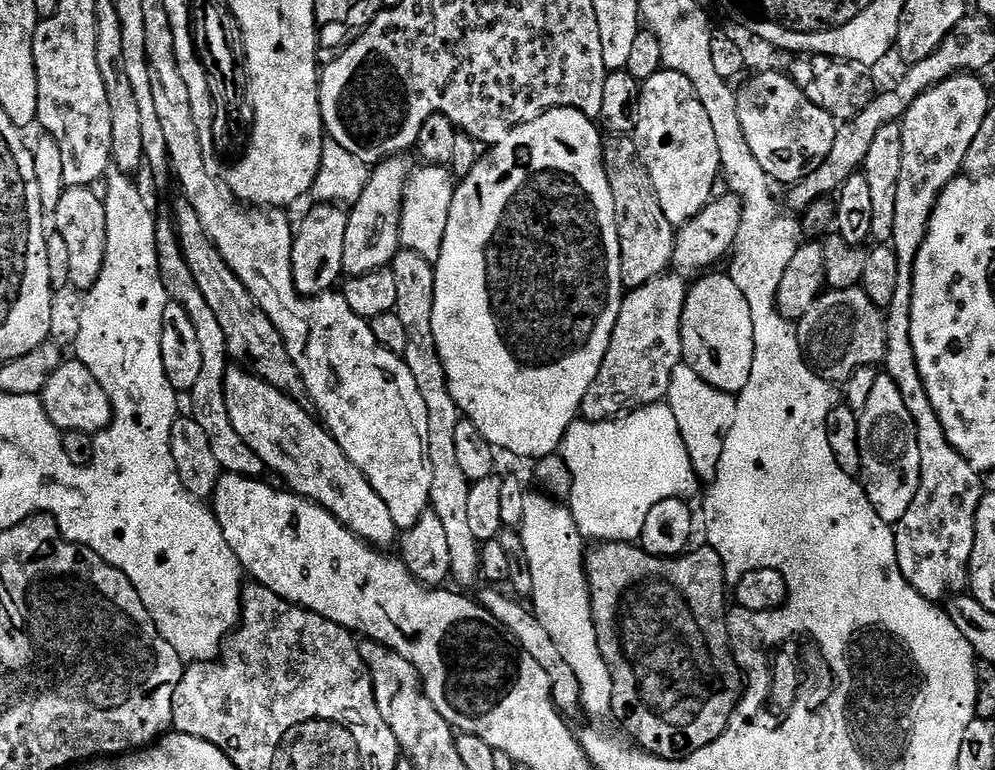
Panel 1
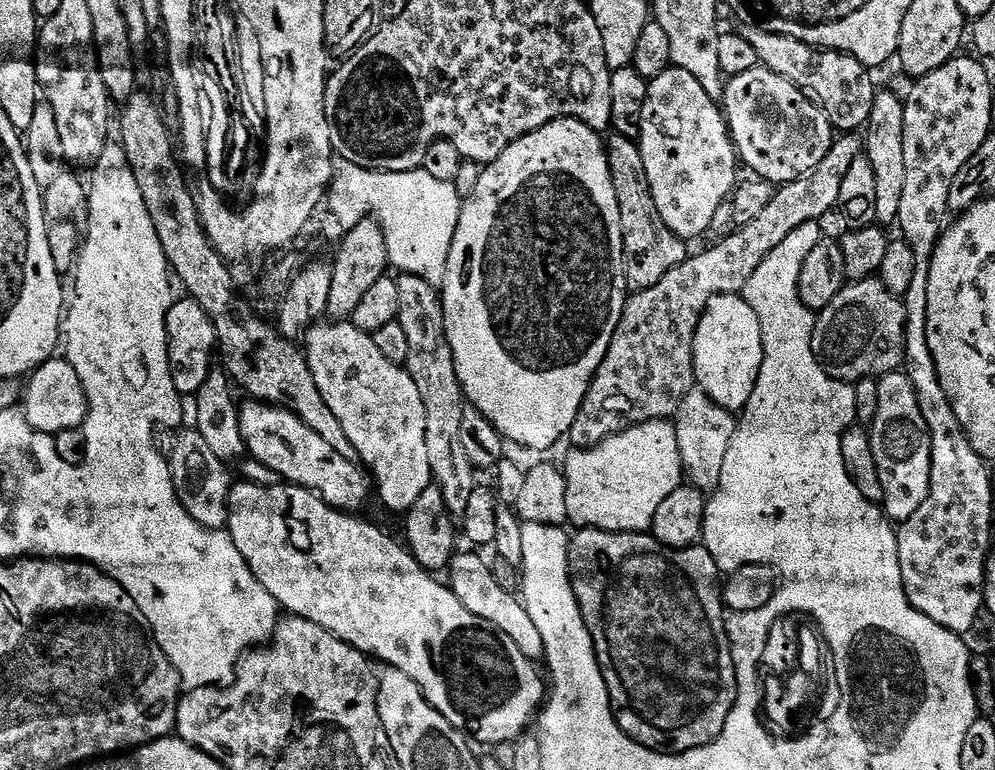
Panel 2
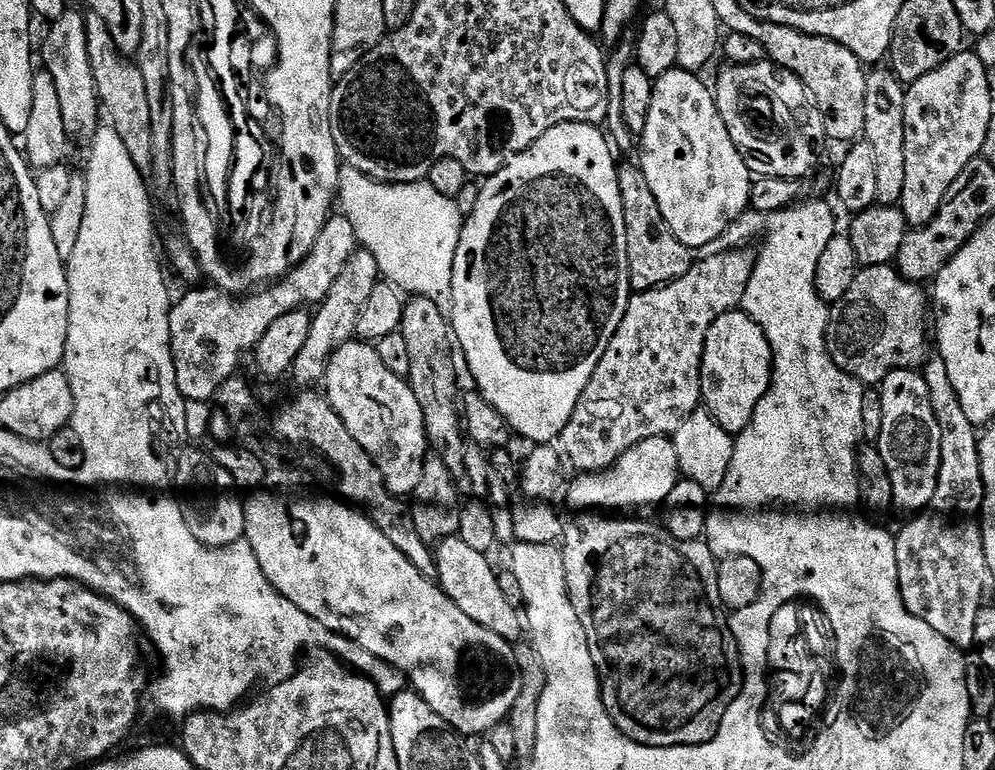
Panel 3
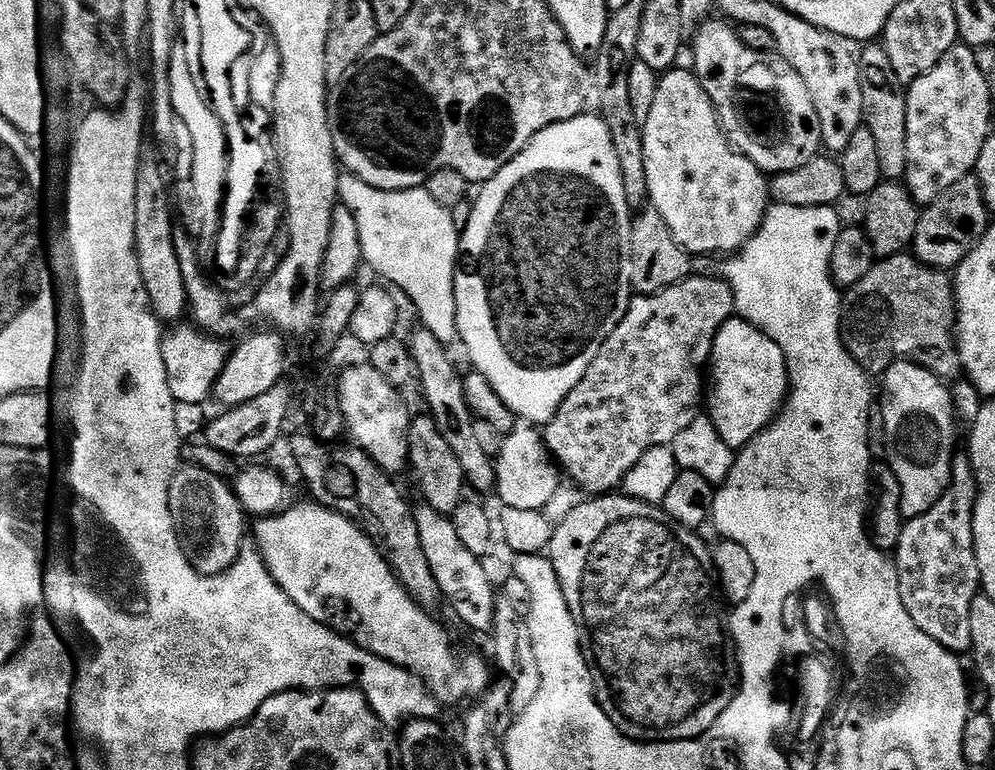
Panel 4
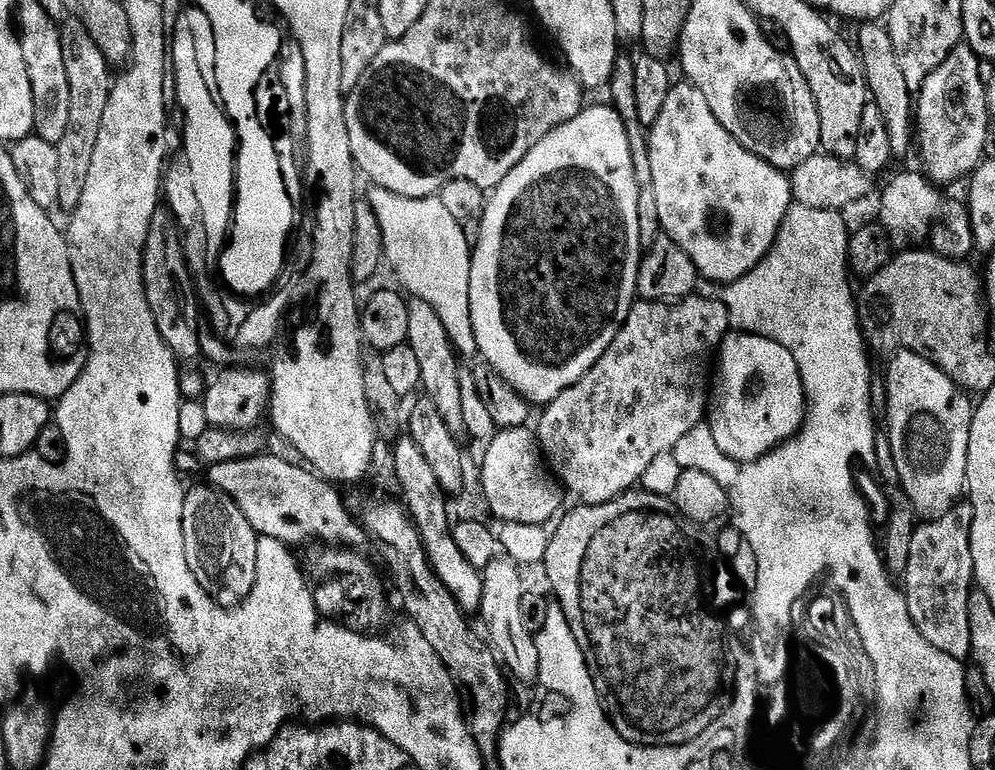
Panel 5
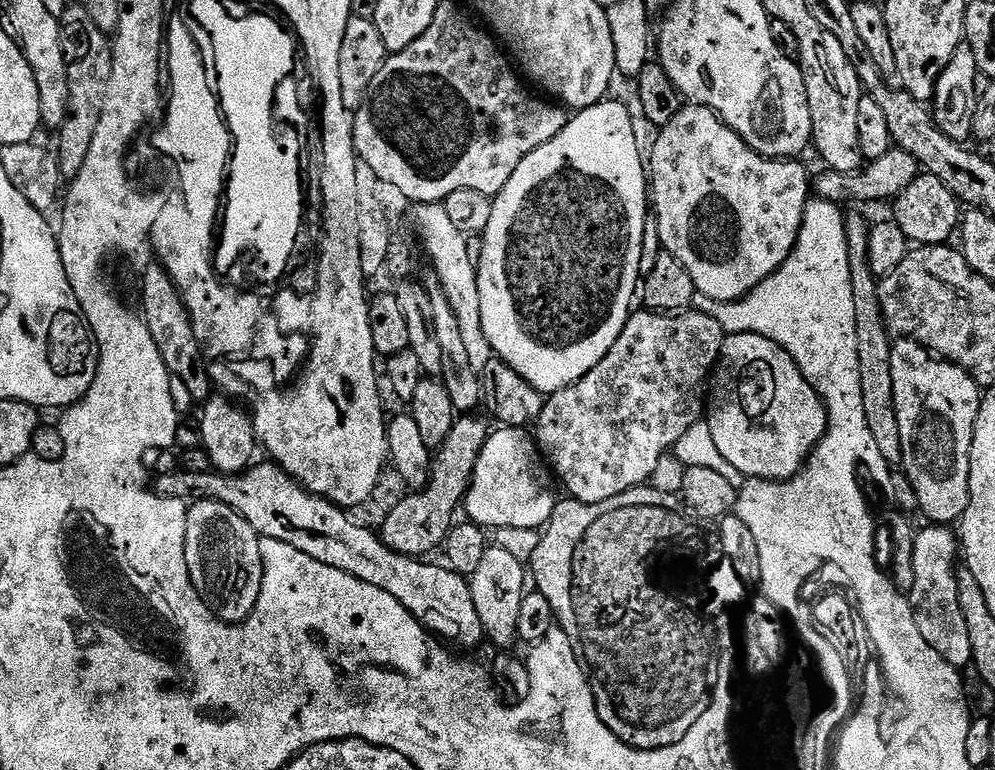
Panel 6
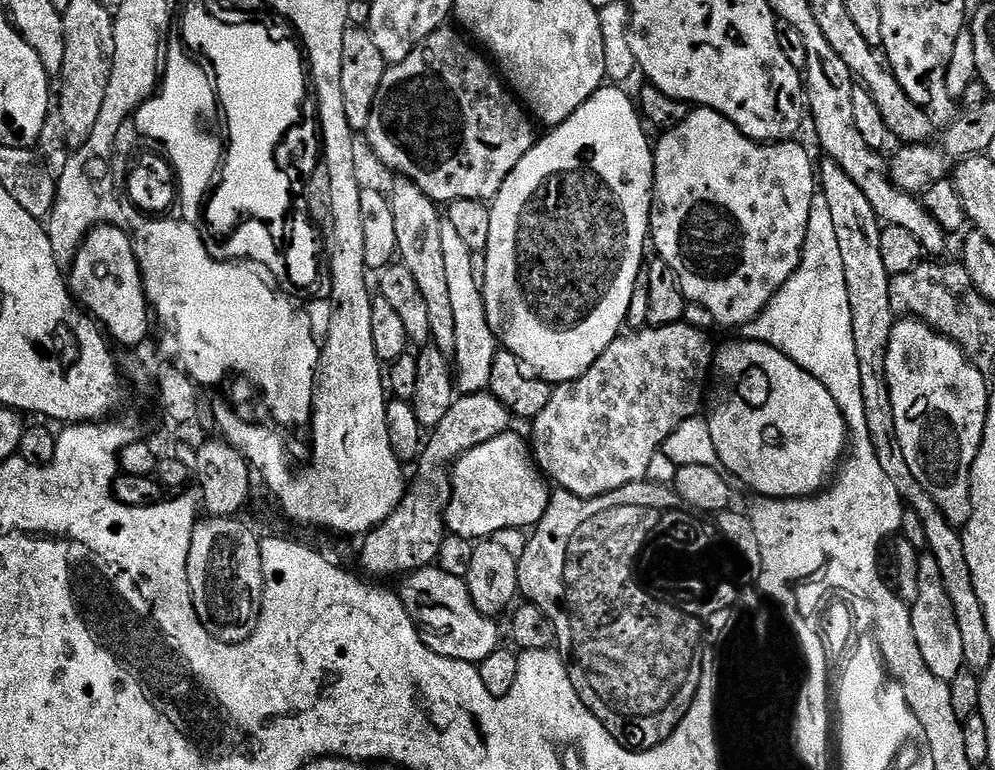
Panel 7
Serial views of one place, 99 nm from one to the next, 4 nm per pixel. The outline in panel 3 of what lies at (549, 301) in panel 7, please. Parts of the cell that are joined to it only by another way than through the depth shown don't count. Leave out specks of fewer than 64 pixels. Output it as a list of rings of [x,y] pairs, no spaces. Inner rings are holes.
[[[559,124],[550,130],[546,130],[546,134],[542,134],[542,138],[538,138],[533,142],[525,152],[520,152],[517,156],[511,156],[494,175],[487,177],[480,184],[477,206],[475,206],[474,212],[465,219],[464,228],[460,232],[460,245],[456,251],[454,291],[452,293],[452,310],[450,313],[450,323],[455,343],[458,345],[459,351],[460,348],[464,351],[464,360],[468,363],[468,368],[472,371],[473,378],[476,379],[475,387],[486,398],[486,402],[490,402],[490,406],[494,406],[494,410],[498,410],[498,414],[502,414],[502,418],[508,420],[509,428],[512,429],[517,437],[525,436],[526,439],[532,440],[531,442],[536,444],[546,444],[555,441],[559,437],[560,431],[566,426],[566,422],[570,422],[570,414],[574,414],[574,406],[578,406],[578,398],[582,398],[582,390],[586,390],[586,386],[590,382],[598,362],[602,362],[602,354],[606,354],[606,346],[610,346],[610,338],[614,338],[614,334],[626,314],[628,300],[634,295],[632,276],[628,273],[626,214],[622,214],[622,194],[618,190],[618,160],[612,157],[612,152],[614,153],[614,148],[610,143],[609,137],[595,124]]]

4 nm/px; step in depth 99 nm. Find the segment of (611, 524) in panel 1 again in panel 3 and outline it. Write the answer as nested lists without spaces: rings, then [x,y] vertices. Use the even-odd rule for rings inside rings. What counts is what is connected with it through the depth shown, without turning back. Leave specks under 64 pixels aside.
[[[666,436],[646,438],[638,442],[630,450],[626,450],[618,458],[616,464],[605,468],[603,472],[589,472],[577,475],[576,481],[568,488],[568,504],[576,510],[606,510],[602,508],[648,508],[651,504],[663,505],[667,501],[670,490],[674,490],[681,475],[678,454],[673,441]]]

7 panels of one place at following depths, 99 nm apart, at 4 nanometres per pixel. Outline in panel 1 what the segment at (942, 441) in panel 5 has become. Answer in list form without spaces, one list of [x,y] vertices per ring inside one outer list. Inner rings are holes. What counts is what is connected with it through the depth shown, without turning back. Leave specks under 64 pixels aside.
[[[886,374],[878,376],[866,408],[858,415],[859,479],[878,518],[895,526],[902,518],[906,518],[906,510],[910,510],[910,502],[914,502],[920,485],[922,454],[918,454],[914,418],[910,418],[910,410],[906,410],[906,402],[902,400],[898,386],[894,386],[894,378]]]

